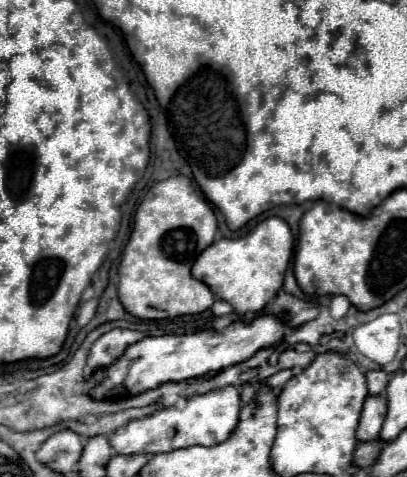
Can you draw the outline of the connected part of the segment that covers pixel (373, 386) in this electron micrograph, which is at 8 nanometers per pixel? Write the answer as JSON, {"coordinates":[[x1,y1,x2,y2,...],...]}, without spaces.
{"coordinates":[[372,370,366,374,366,380,368,380,368,394,380,396,388,384,388,374,384,370]]}

